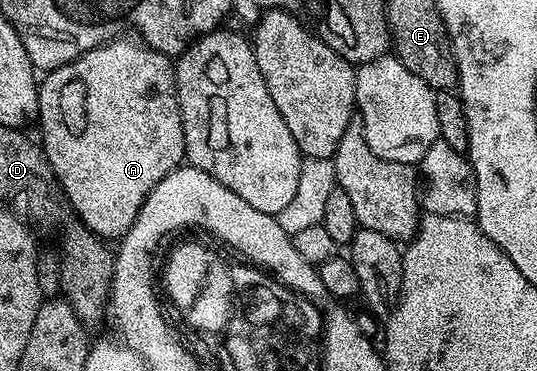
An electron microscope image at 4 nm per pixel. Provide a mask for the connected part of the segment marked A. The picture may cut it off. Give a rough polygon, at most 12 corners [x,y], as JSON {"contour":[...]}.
{"contour":[[136,38],[40,80],[39,143],[106,241],[185,159],[174,60]]}

